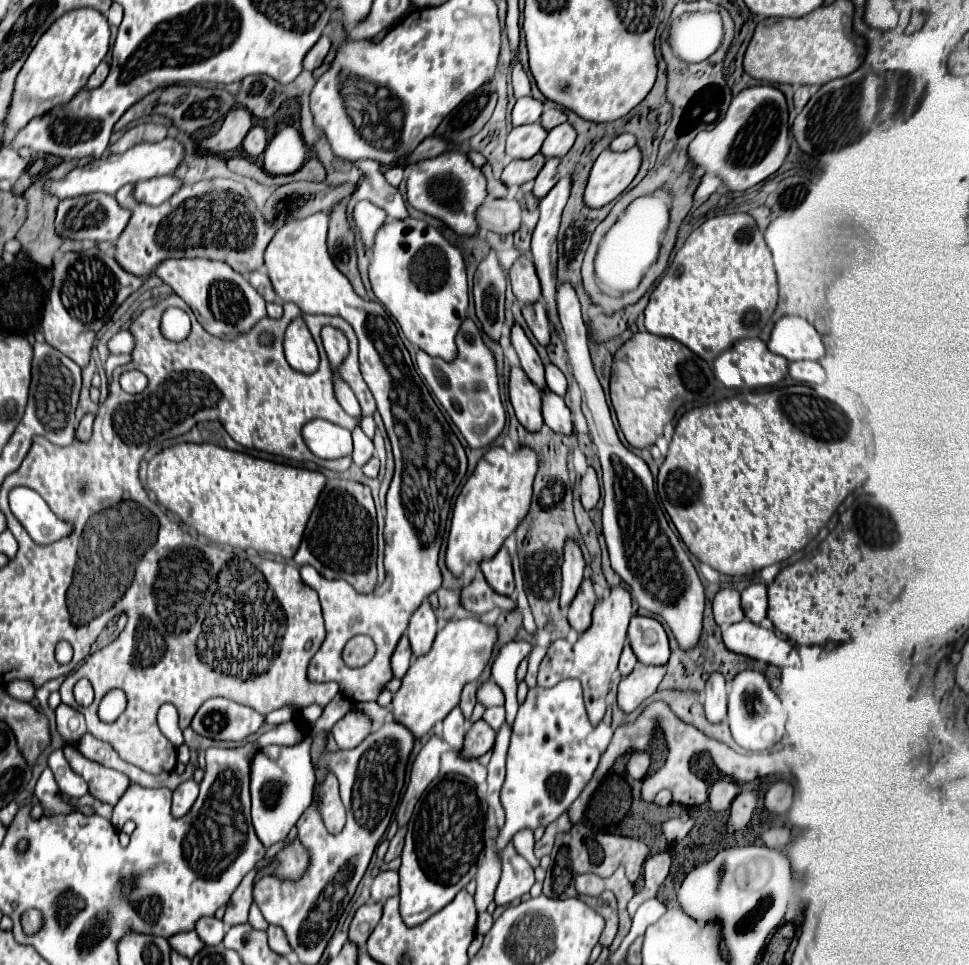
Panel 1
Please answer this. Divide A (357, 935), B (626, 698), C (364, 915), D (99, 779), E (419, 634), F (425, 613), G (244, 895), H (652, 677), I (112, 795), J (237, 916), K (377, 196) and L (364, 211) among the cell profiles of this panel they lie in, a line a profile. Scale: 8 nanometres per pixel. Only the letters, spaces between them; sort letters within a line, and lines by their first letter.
A C
B H
D I
E F
G J
K
L

